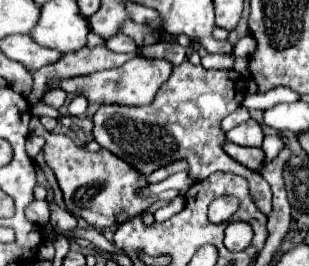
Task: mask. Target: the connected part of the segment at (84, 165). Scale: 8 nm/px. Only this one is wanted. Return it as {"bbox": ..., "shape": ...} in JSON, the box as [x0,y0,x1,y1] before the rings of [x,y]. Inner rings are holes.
{"bbox":[30,116,179,229],"shape":[[[32,116],[30,131],[46,139],[46,147],[42,149],[48,167],[54,171],[58,185],[64,193],[64,201],[72,215],[82,215],[88,223],[96,225],[96,229],[118,227],[126,219],[144,215],[158,201],[170,202],[179,195],[176,190],[167,190],[160,194],[140,195],[140,191],[148,185],[144,175],[134,171],[124,160],[110,153],[108,149],[98,149],[96,153],[86,151],[84,147],[74,145],[74,141],[66,135],[56,135],[47,131],[36,116]]]}

